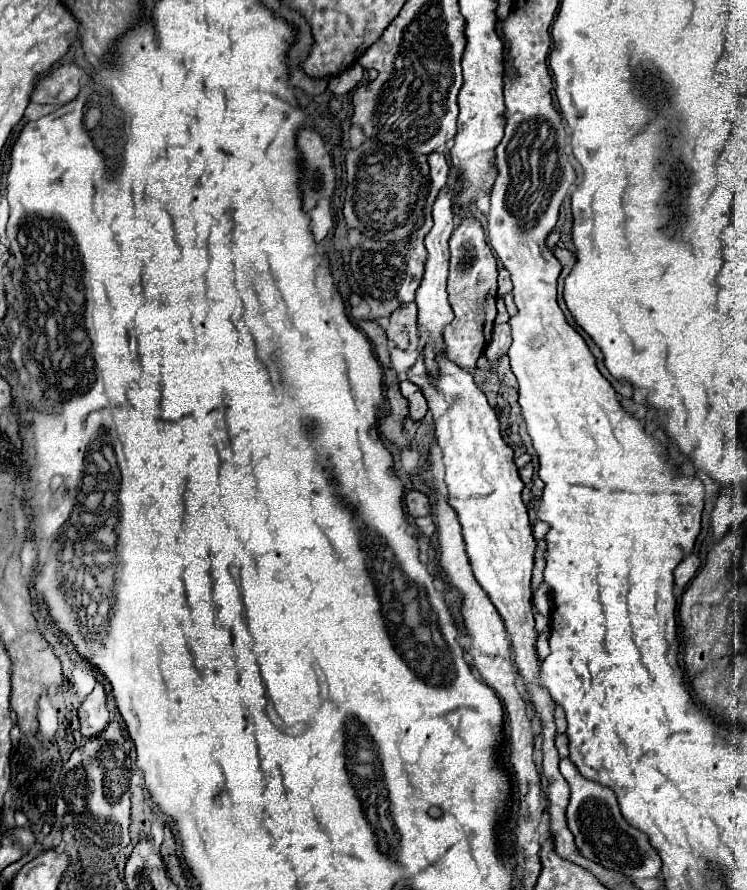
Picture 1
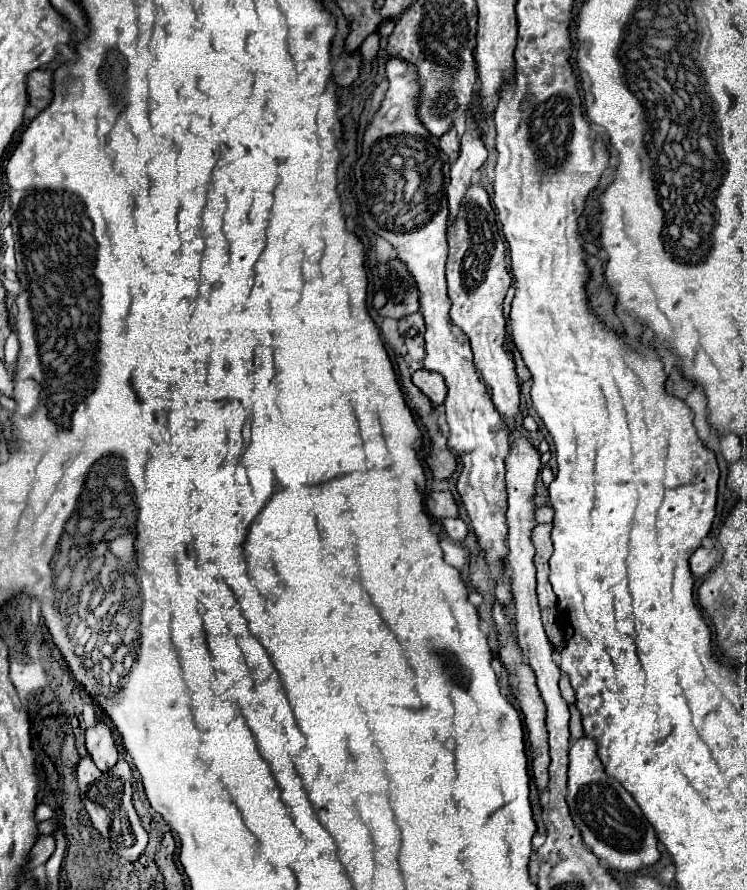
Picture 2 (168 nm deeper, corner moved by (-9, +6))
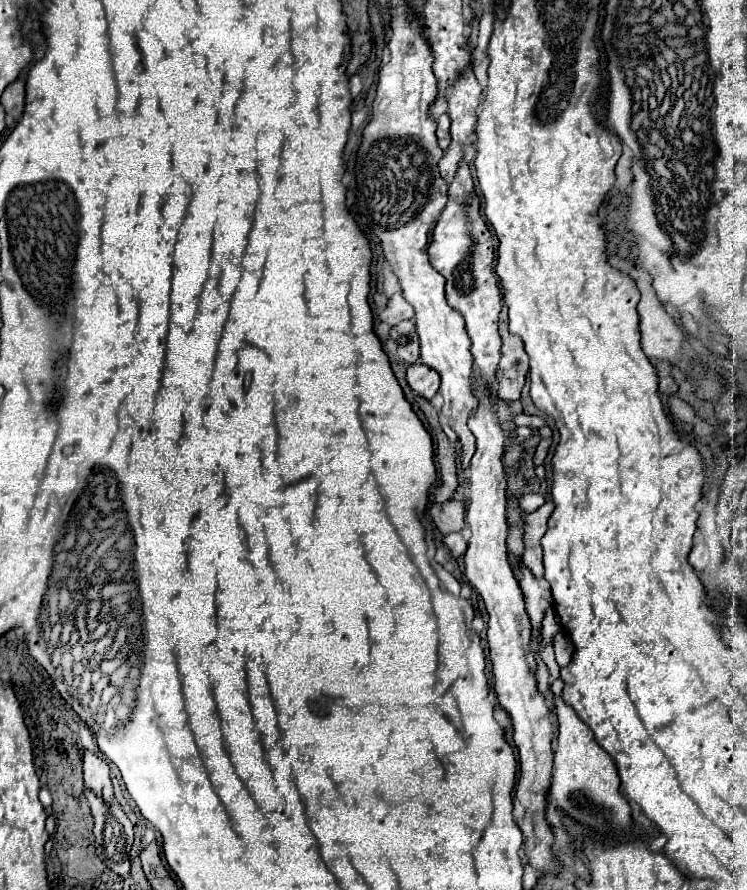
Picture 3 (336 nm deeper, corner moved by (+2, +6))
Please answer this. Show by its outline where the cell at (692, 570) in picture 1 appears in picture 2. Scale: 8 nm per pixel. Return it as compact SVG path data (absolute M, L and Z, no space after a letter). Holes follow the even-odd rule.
M698 548L694 554L692 554L692 558L690 558L690 568L692 568L692 574L694 574L694 578L702 578L702 576L706 576L712 568L714 568L714 564L716 564L716 556L718 556L718 552L714 550L714 548Z

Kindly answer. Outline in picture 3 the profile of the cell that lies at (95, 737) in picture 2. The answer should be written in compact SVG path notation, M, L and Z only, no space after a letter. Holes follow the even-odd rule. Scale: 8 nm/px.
M91 750L83 752L83 776L85 776L85 786L91 788L97 796L101 796L103 800L113 798L109 766L97 752Z

